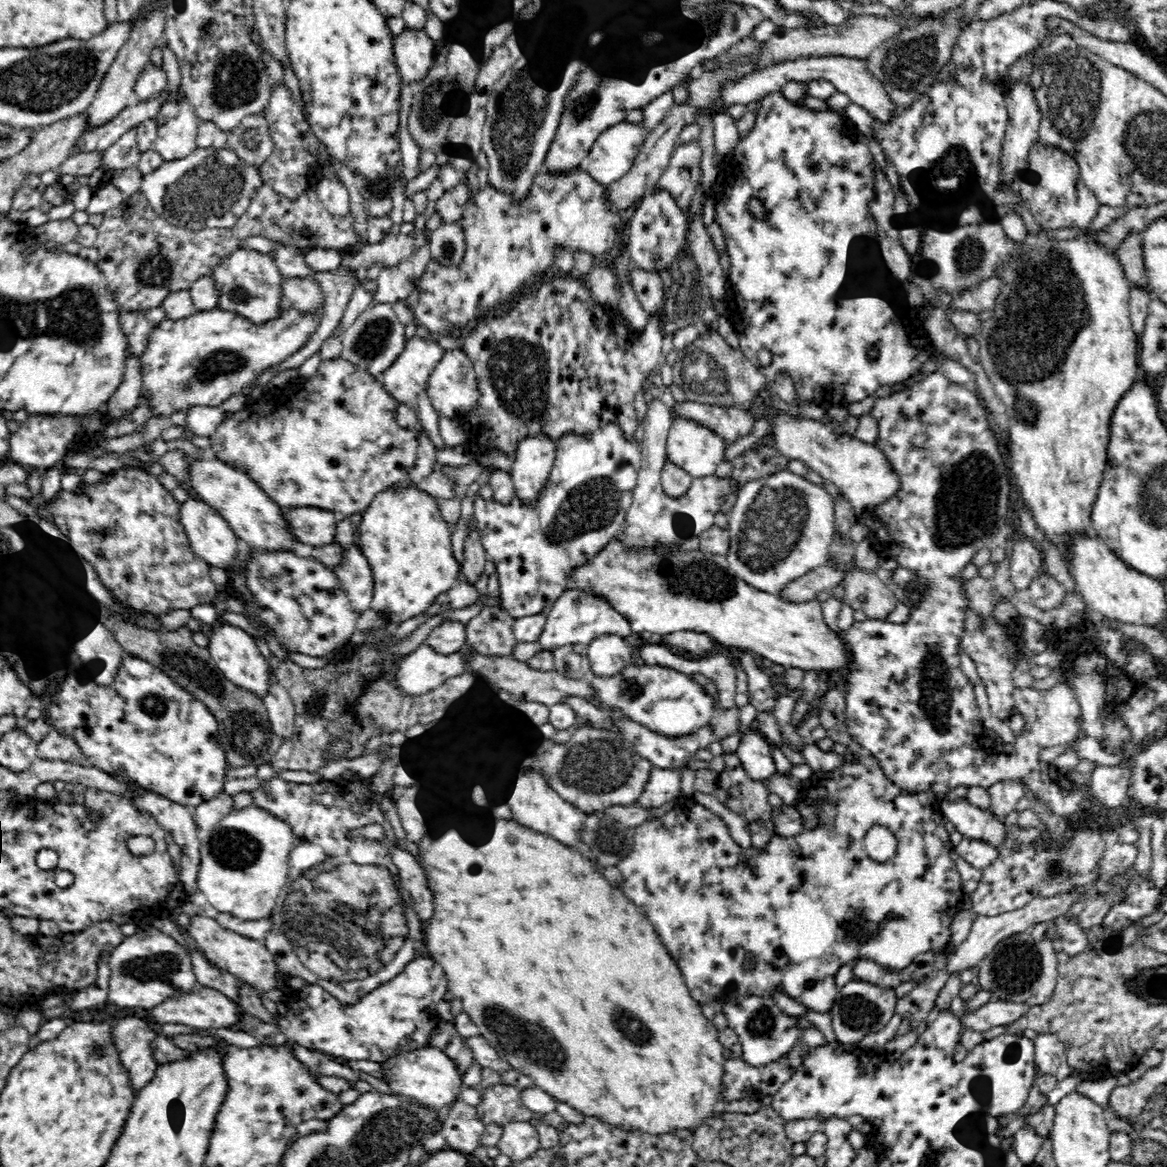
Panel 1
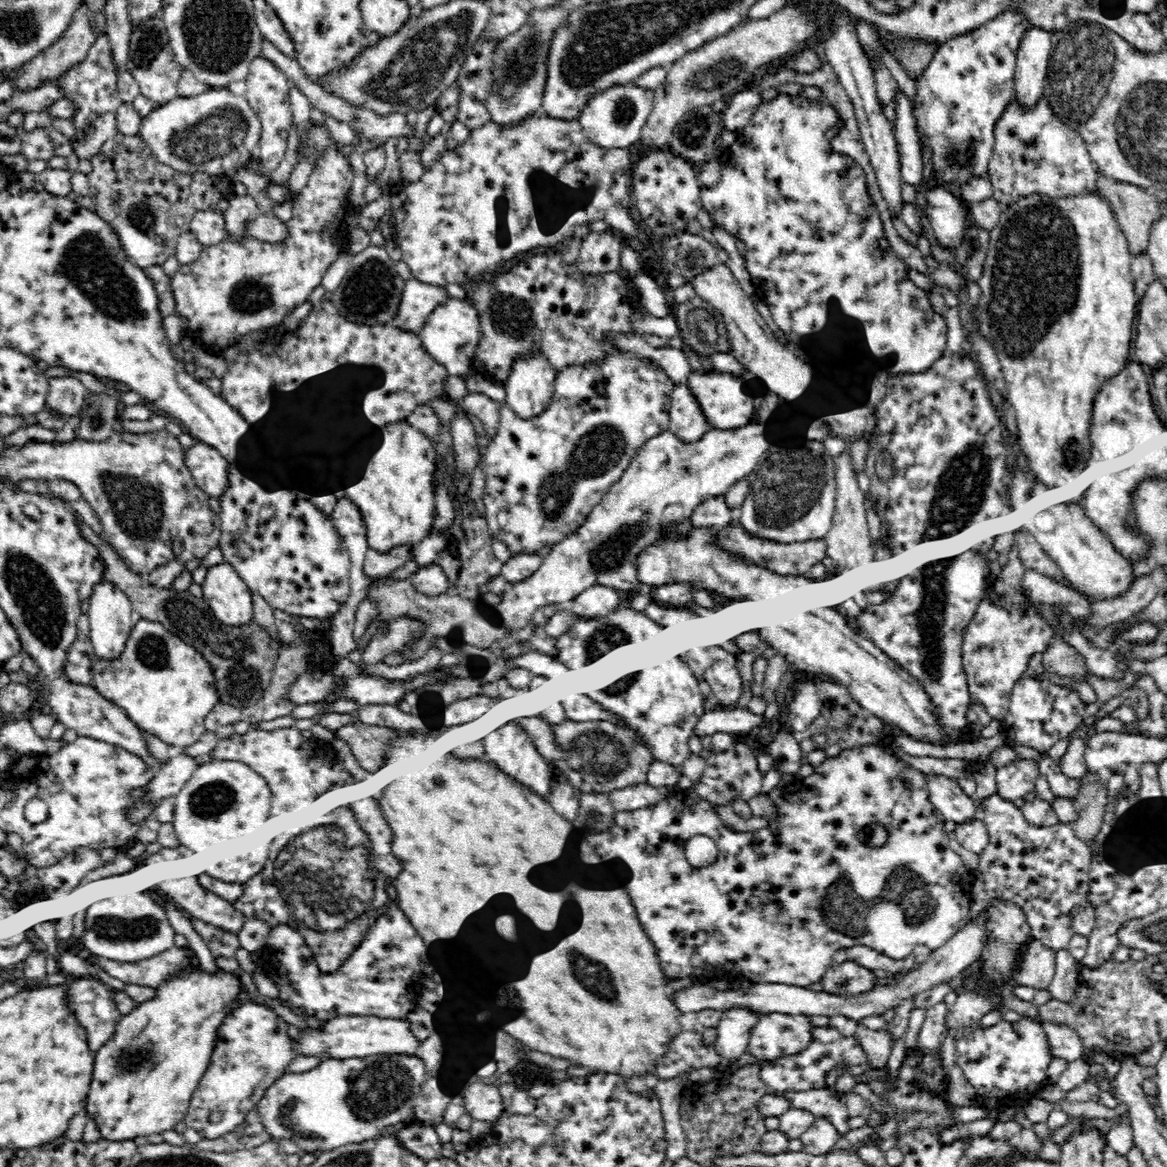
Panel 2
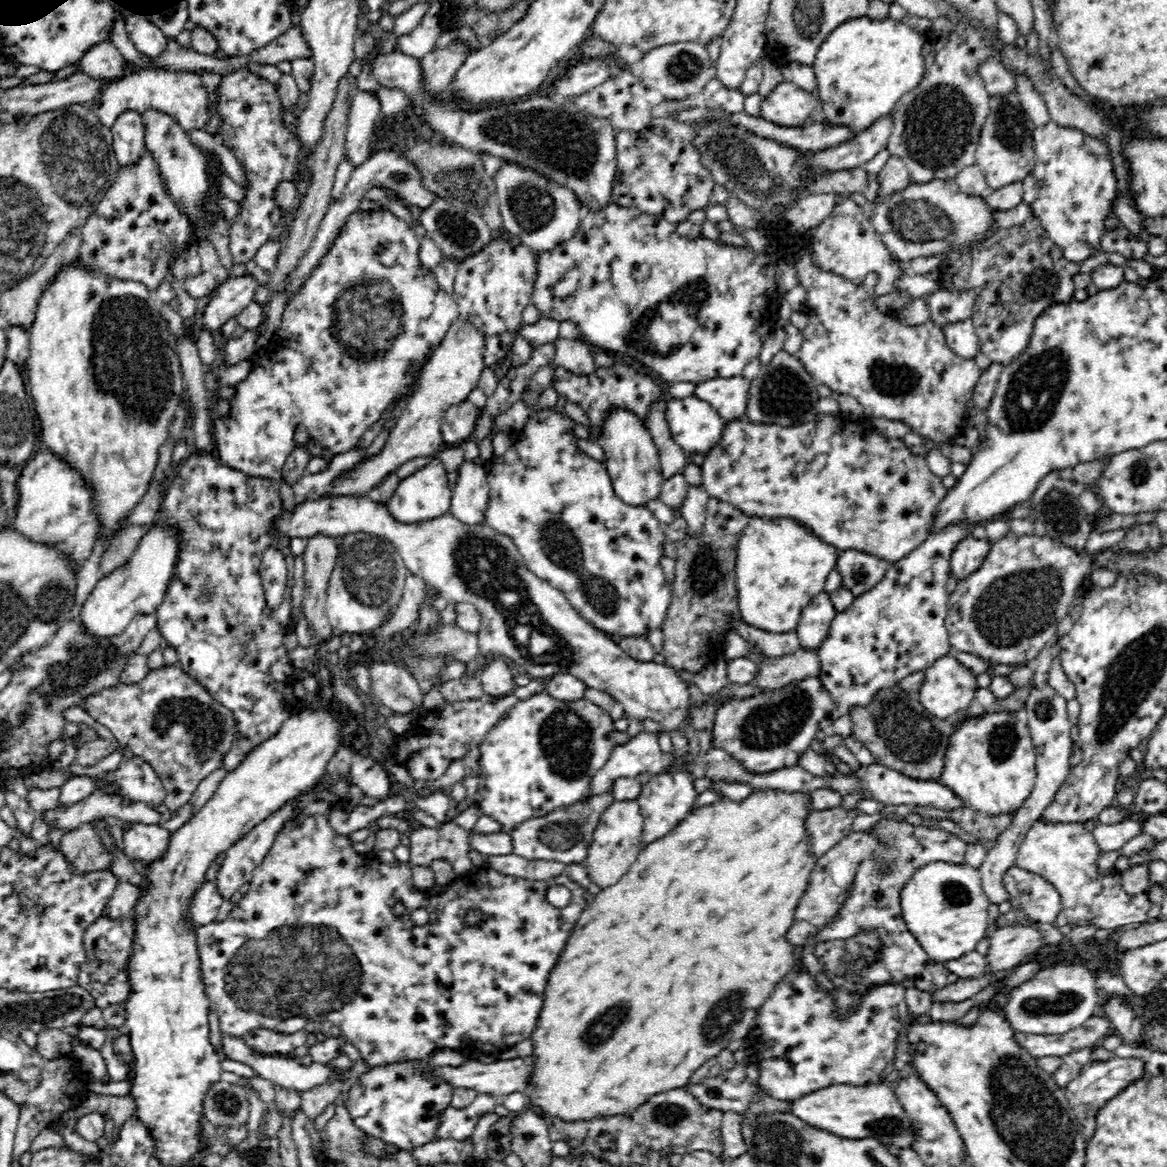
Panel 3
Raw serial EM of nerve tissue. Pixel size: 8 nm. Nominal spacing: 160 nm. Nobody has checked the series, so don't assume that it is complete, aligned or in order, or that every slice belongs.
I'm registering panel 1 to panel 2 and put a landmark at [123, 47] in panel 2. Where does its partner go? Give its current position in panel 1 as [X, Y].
[142, 102]

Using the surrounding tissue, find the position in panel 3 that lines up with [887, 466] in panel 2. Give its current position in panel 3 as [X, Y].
[273, 560]

